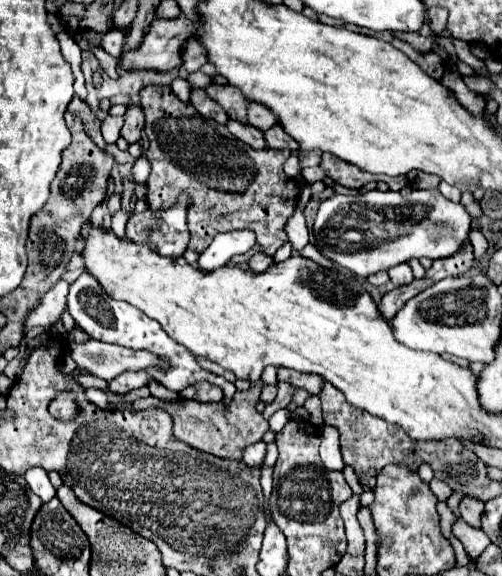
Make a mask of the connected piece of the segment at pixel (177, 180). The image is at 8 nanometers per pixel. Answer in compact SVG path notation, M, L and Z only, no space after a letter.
M167 85L143 87L139 95L149 139L145 155L151 163L147 205L153 211L167 209L177 201L179 193L187 193L191 197L189 247L197 253L203 253L217 233L249 229L255 233L257 243L239 255L237 263L245 265L255 251L275 255L285 243L285 223L293 215L299 197L297 183L283 173L283 163L291 153L247 147L247 143L237 141L229 133L227 125L213 123L213 119L199 115L191 103L179 101Z

